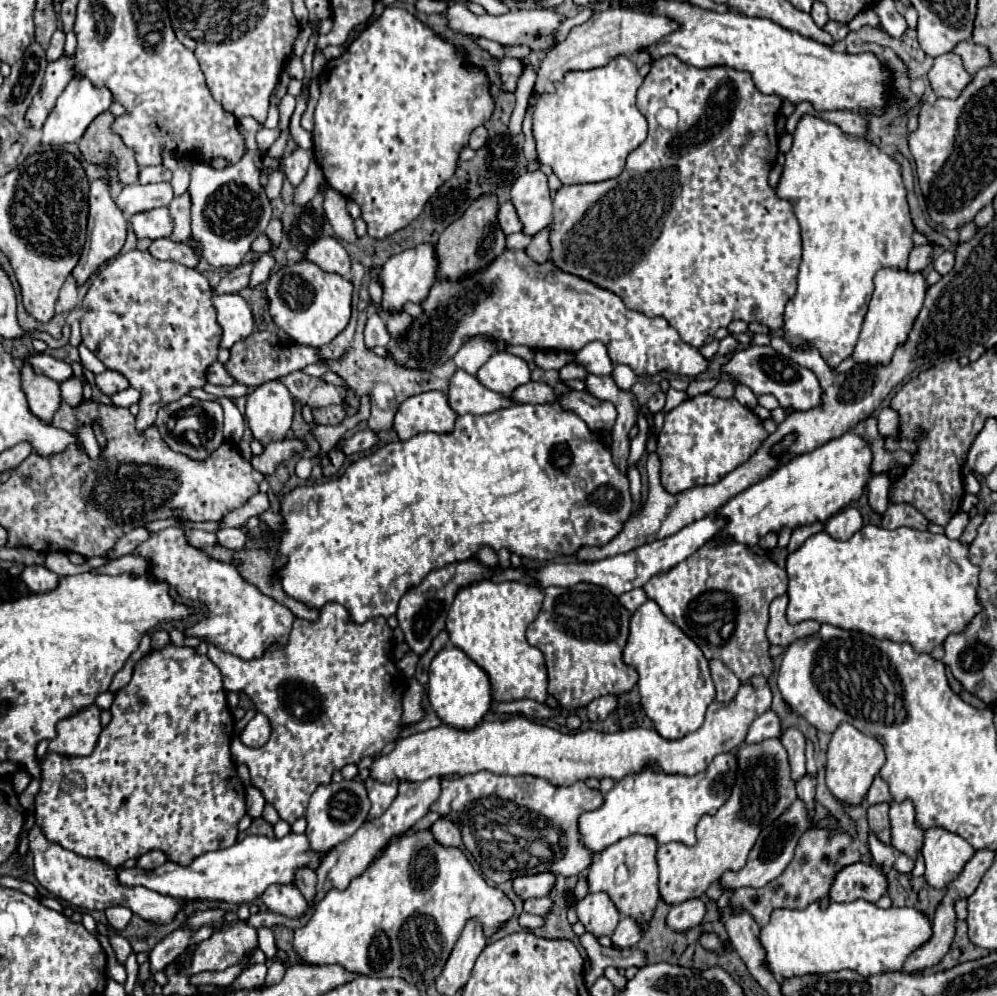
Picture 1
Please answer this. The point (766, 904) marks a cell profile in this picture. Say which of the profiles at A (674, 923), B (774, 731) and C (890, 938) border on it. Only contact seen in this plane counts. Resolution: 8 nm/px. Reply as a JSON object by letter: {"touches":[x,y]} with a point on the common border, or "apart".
{"A":"apart","B":"apart","C":{"touches":[798,909]}}

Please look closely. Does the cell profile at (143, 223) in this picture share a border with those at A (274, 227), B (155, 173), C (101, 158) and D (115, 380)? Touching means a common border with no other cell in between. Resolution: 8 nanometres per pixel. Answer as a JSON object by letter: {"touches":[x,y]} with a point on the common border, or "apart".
{"A":"apart","B":"apart","C":"apart","D":"apart"}

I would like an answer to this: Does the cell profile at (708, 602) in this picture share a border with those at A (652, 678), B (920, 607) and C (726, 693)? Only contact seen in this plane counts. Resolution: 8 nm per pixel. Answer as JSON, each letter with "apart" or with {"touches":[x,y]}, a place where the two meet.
{"A":{"touches":[679,627]},"B":{"touches":[788,580]},"C":{"touches":[728,668]}}

